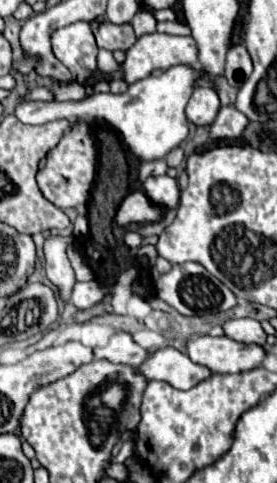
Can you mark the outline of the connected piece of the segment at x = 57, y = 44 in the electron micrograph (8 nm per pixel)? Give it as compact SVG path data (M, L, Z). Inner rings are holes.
M75 22L59 28L51 36L53 54L69 68L73 78L83 84L85 78L97 68L97 46L87 22Z

